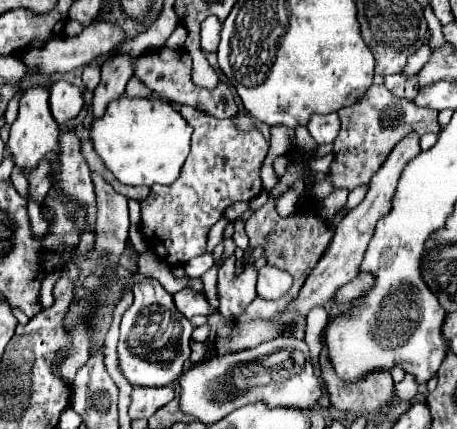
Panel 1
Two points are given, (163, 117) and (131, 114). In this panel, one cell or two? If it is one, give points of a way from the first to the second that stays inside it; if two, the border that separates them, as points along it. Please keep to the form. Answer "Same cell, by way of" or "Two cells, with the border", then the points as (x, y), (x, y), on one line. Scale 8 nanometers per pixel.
Same cell, by way of (135, 136)

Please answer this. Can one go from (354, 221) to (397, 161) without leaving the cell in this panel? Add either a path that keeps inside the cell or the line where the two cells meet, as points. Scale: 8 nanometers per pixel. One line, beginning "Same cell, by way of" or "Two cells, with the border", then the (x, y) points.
Same cell, by way of (375, 191)

